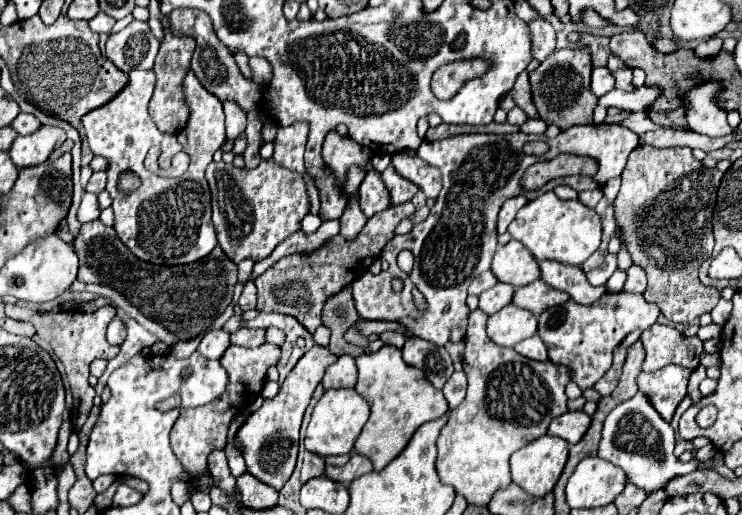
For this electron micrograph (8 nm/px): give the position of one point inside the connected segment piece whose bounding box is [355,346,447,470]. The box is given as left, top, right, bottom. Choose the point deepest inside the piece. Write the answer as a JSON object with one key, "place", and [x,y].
{"place":[401,400]}

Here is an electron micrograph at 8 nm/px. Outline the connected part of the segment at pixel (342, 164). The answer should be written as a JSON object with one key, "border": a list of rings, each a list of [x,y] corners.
{"border":[[[335,130],[327,134],[325,144],[323,144],[323,160],[335,172],[339,186],[343,186],[345,174],[353,164],[367,168],[369,154],[371,154],[369,148],[355,144],[355,140],[351,138],[341,138]]]}

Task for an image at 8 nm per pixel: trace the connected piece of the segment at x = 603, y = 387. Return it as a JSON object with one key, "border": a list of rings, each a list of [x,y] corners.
{"border":[[[619,346],[619,348],[615,348],[615,352],[613,352],[613,366],[609,368],[609,372],[593,386],[601,396],[609,396],[613,390],[615,390],[615,384],[617,384],[617,380],[619,380],[619,376],[621,376],[621,368],[623,368],[623,362],[625,362],[625,354],[627,354],[627,348],[625,346]]]}

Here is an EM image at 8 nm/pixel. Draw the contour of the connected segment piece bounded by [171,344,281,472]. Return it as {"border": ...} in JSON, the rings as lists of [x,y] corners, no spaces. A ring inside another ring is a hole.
{"border":[[[263,344],[257,348],[229,346],[225,350],[225,354],[221,356],[221,366],[229,374],[229,384],[225,392],[219,396],[219,400],[209,402],[207,406],[183,410],[171,430],[171,448],[175,456],[181,460],[183,468],[187,468],[189,472],[203,472],[203,468],[207,468],[207,456],[215,448],[225,448],[231,420],[261,394],[267,368],[277,366],[279,358],[281,358],[281,348],[273,344]]]}

